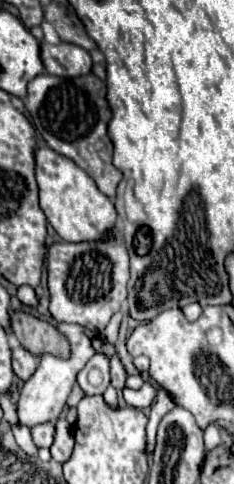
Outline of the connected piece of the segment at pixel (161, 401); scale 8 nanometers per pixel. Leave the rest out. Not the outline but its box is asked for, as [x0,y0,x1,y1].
[146,389,176,451]

